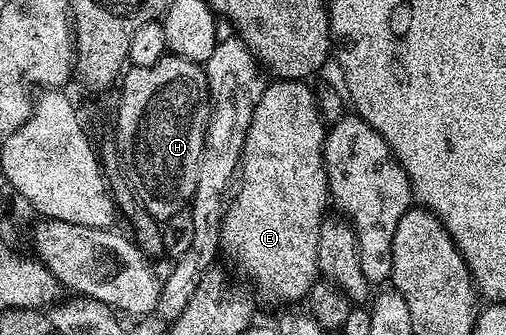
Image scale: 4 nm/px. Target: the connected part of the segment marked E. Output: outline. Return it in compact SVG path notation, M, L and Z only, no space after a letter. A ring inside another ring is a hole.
M297 79L267 82L264 93L252 113L246 144L242 150L242 166L236 190L226 205L222 221L221 246L230 250L238 267L254 279L268 298L283 299L286 305L305 300L310 286L319 278L316 241L320 241L320 225L327 214L328 188L322 164L322 146L327 124L322 124L322 111L311 84Z

